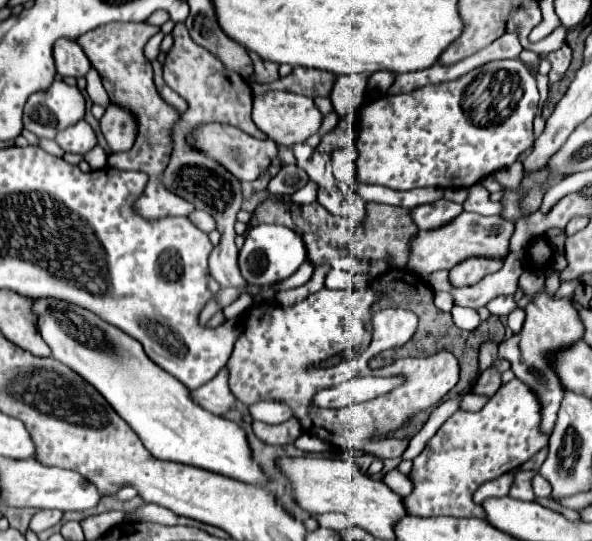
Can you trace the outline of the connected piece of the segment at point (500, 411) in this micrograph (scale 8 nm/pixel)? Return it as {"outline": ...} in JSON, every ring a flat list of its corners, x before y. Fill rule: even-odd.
{"outline":[[515,377,499,387,481,411,453,413,427,441,423,453,413,459,413,471,409,473,413,491,403,497,407,513,419,517,485,517,483,507,471,499,477,487,521,467,547,445,549,437,541,431,539,405,539,397]]}

